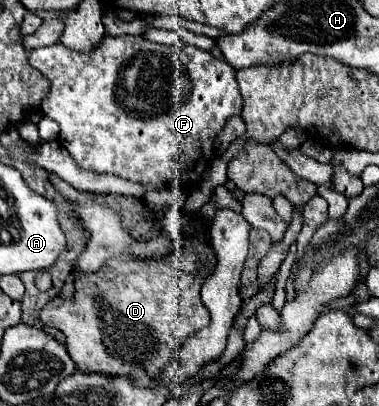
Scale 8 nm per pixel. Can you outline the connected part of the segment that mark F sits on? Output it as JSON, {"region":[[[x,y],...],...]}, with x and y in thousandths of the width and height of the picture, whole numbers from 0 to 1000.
{"region":[[[277,84],[235,128],[193,123],[161,103],[82,123],[77,158],[135,202],[135,227],[108,271],[161,310],[161,355],[172,355],[203,409],[367,448],[383,473],[456,453],[472,429],[483,429],[483,463],[515,463],[567,394],[567,340],[609,286],[636,281],[641,246],[620,202],[620,167],[488,103],[441,113],[377,89]]]}

